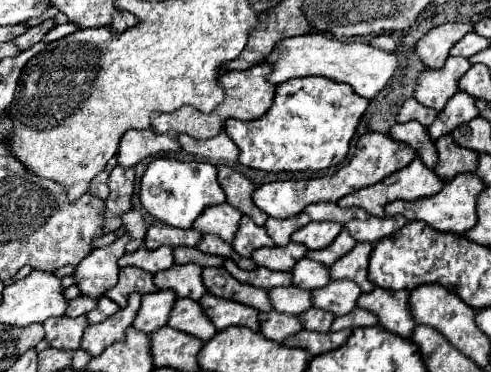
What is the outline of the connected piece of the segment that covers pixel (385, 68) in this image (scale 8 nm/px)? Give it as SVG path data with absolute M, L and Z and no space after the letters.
M318 31L300 35L300 37L288 37L280 41L274 51L268 55L266 63L274 65L274 71L268 75L268 79L274 85L280 85L294 77L308 77L308 75L320 75L328 77L332 81L344 81L352 85L354 93L366 99L374 99L394 77L394 73L400 69L400 57L398 53L382 51L372 47L364 41L340 41L332 35L322 35Z

